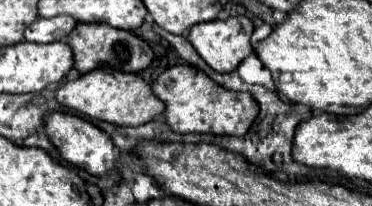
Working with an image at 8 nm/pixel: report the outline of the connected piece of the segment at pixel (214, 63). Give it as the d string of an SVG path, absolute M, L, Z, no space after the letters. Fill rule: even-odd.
M230 16L226 20L210 20L210 22L202 22L202 24L192 26L188 40L196 48L196 52L202 56L202 60L208 66L212 66L216 72L234 72L238 68L238 64L254 50L250 44L252 32L254 32L254 24L250 18Z

